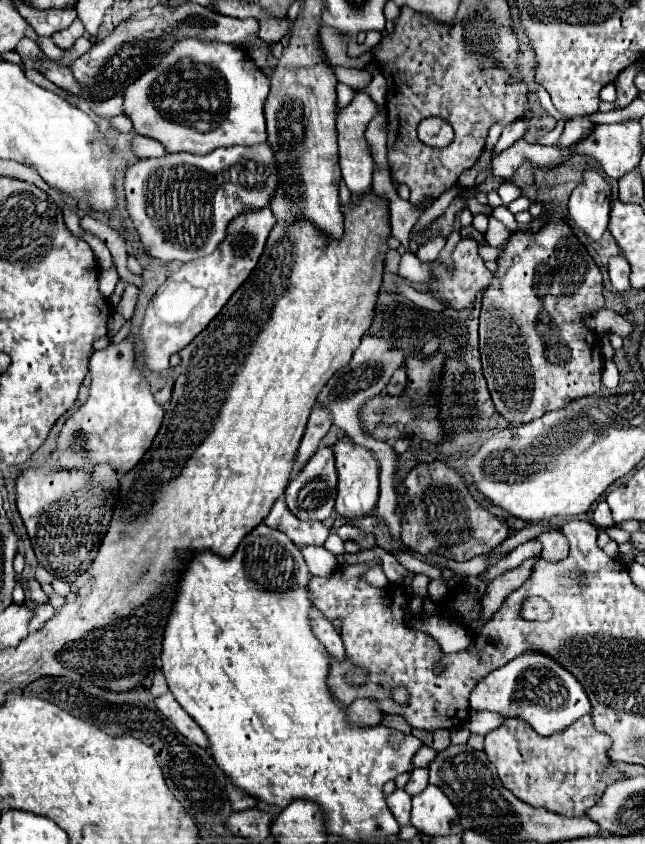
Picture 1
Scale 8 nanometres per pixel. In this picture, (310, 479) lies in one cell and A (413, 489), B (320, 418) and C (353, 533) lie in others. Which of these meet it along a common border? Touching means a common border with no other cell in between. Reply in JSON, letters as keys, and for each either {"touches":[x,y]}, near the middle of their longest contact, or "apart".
{"A":"apart","B":{"touches":[305,463]},"C":"apart"}

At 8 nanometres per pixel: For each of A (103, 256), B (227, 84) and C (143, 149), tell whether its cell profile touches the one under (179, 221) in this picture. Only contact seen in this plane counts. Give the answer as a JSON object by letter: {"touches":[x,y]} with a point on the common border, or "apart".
{"A":"apart","B":{"touches":[215,149]},"C":{"touches":[153,157]}}

